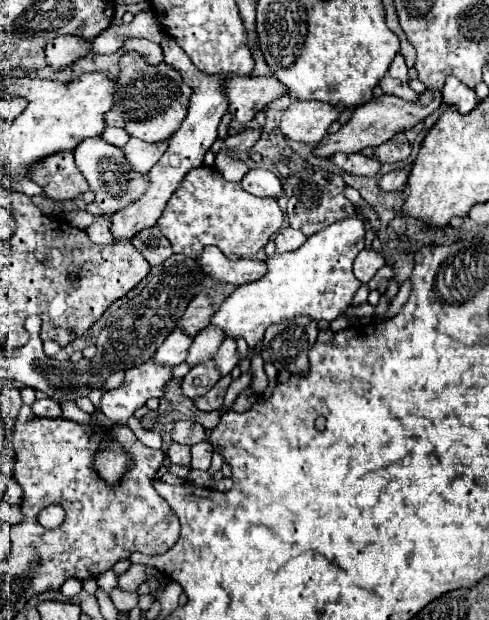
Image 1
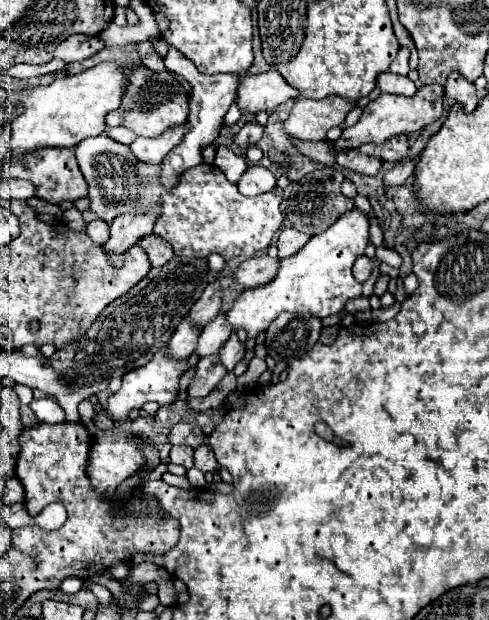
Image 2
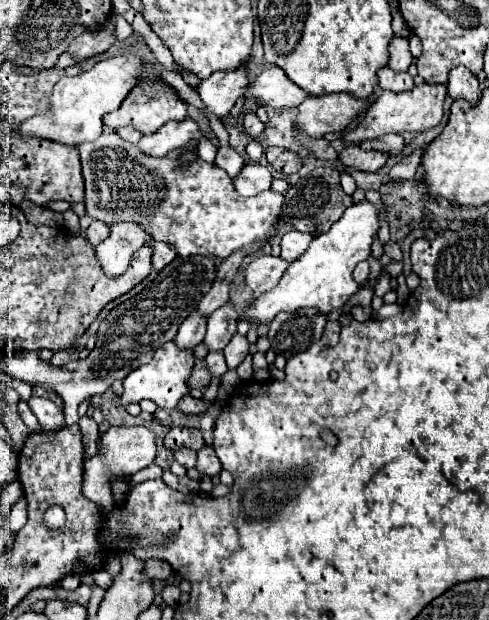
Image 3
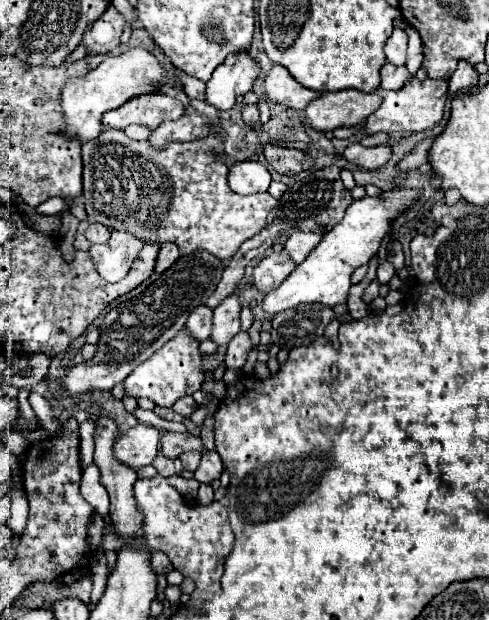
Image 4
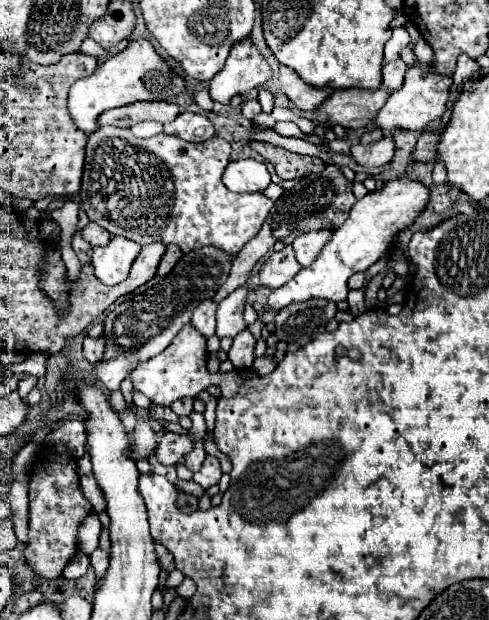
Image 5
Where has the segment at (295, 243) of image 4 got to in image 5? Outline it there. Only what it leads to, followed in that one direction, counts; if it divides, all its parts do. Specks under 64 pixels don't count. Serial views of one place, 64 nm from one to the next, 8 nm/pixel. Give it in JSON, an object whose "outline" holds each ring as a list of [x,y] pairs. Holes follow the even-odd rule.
{"outline":[[[328,230],[298,234],[292,240],[292,248],[294,248],[294,254],[296,254],[298,264],[300,266],[308,266],[314,260],[314,256],[320,252],[320,248],[328,242],[328,236],[330,236]]]}

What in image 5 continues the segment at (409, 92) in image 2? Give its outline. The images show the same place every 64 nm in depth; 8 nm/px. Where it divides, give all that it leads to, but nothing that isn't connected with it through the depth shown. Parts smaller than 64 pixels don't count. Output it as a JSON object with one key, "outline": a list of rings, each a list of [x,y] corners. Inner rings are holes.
{"outline":[[[394,60],[394,62],[386,62],[384,70],[382,70],[382,86],[388,88],[390,92],[398,90],[404,82],[404,74],[406,74],[408,66],[402,60]]]}

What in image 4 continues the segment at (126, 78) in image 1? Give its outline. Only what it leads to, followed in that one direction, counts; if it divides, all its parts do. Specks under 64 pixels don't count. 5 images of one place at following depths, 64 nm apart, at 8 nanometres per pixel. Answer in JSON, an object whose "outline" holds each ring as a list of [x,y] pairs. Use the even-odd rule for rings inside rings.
{"outline":[[[150,92],[130,98],[126,104],[122,104],[116,110],[110,110],[102,116],[102,124],[108,128],[126,128],[130,124],[148,126],[154,130],[166,120],[178,120],[184,116],[184,106],[178,98]]]}

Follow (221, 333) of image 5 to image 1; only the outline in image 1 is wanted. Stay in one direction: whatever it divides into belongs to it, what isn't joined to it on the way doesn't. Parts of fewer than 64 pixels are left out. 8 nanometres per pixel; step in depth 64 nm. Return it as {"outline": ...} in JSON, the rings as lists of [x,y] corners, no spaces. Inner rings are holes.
{"outline":[[[204,328],[202,332],[196,334],[196,338],[188,350],[186,364],[190,368],[194,368],[196,364],[210,360],[216,354],[216,348],[220,346],[222,340],[224,340],[224,336],[220,336],[220,332],[216,332],[216,328]]]}

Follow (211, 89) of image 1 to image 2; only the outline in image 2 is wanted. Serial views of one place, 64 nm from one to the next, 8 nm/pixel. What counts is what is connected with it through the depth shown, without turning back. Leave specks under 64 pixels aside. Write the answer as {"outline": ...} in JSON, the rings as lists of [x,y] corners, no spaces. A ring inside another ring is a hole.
{"outline":[[[168,44],[168,54],[164,58],[164,64],[168,70],[180,74],[190,86],[192,86],[192,94],[190,94],[190,114],[188,114],[188,132],[184,134],[184,138],[180,140],[180,144],[176,148],[172,148],[168,152],[168,156],[162,160],[160,164],[160,182],[162,182],[162,188],[164,190],[172,190],[182,172],[202,164],[202,150],[210,144],[214,144],[214,140],[218,138],[220,130],[222,130],[222,118],[226,114],[226,110],[234,104],[234,98],[236,98],[236,80],[238,76],[228,76],[228,74],[212,74],[212,76],[204,76],[196,70],[196,66],[186,58],[182,56],[180,52],[176,52],[174,46]],[[152,204],[146,212],[138,214],[122,214],[110,222],[110,238],[104,244],[104,250],[112,254],[112,264],[122,264],[122,252],[140,240],[140,236],[148,236],[160,216],[160,204]]]}

